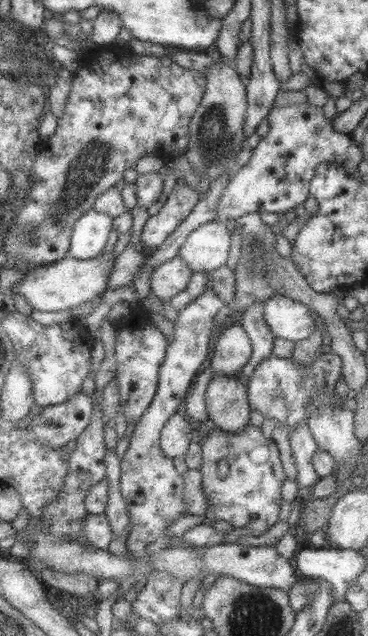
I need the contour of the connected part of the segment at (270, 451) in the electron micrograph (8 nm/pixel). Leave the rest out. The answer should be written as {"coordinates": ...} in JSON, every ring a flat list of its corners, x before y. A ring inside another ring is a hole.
{"coordinates":[[248,423,241,430,230,433,215,425,199,444,203,461,200,469,202,490,208,505,213,507,214,517,234,528,248,529,254,537,262,535,277,523,282,501,281,487,287,478,275,443,264,437,261,428],[219,459,226,459,229,465,225,478,215,476,215,464]]}

